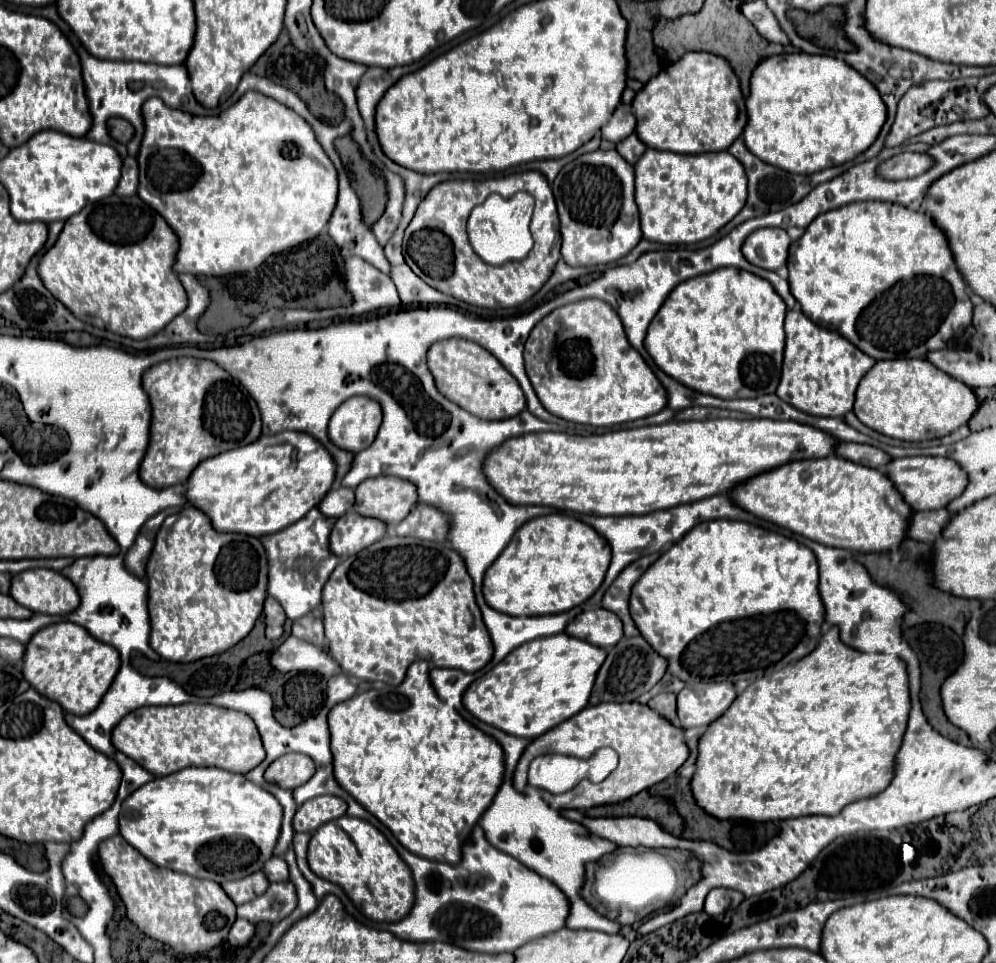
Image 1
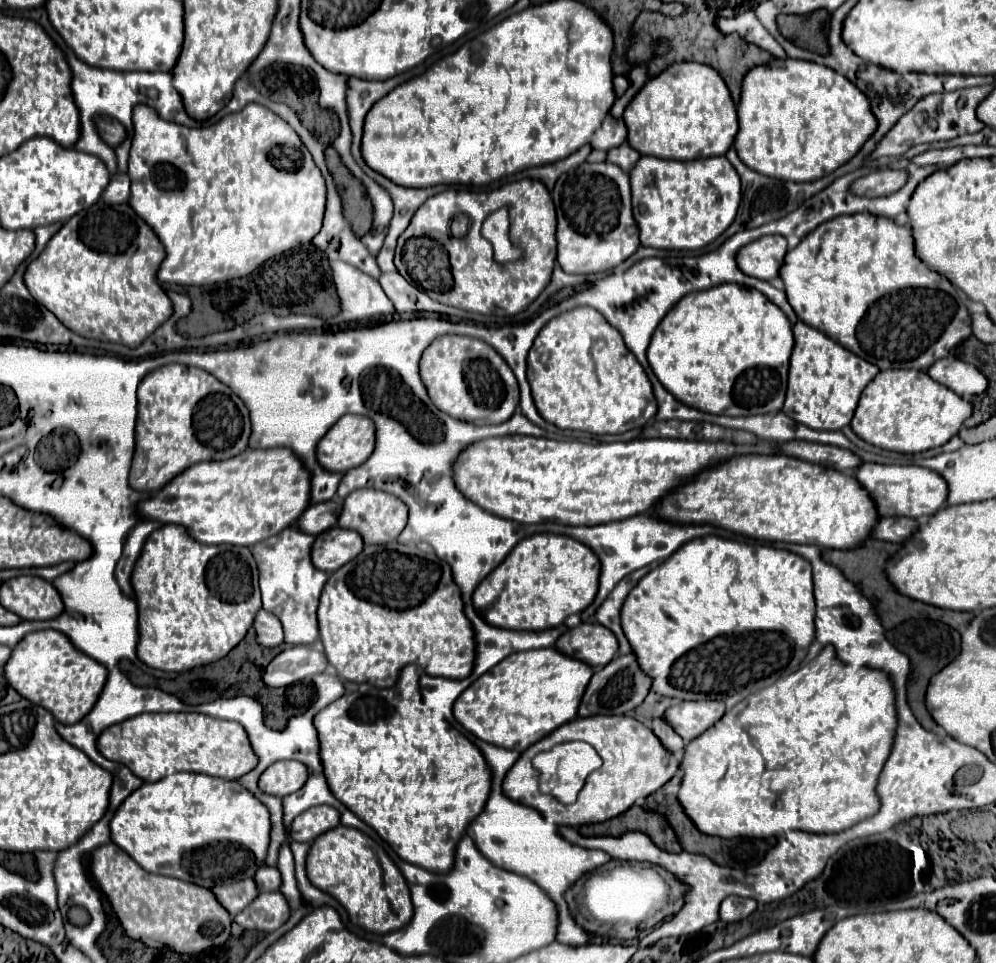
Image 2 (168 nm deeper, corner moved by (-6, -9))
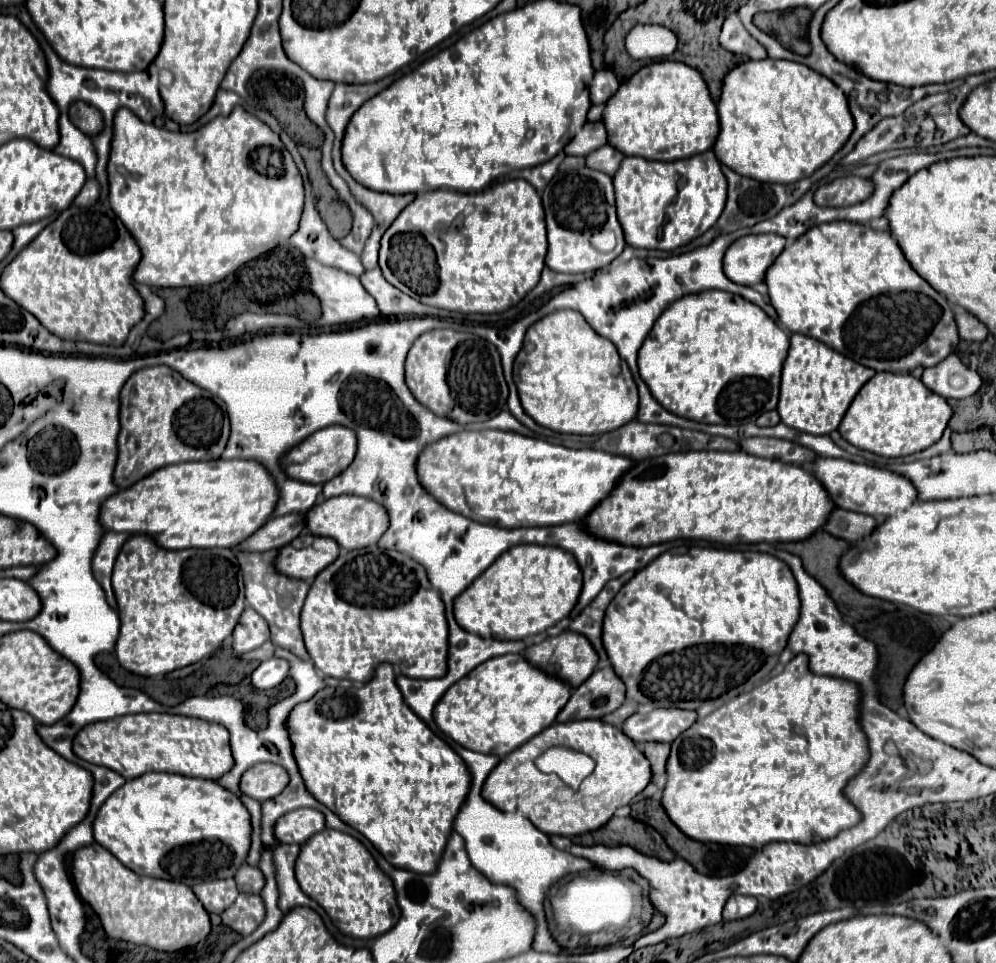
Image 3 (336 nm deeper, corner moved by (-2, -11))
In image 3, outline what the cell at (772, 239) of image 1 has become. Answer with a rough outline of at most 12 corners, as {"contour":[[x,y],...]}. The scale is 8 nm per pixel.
{"contour":[[747,234],[723,256],[725,276],[763,282],[785,248],[779,234]]}

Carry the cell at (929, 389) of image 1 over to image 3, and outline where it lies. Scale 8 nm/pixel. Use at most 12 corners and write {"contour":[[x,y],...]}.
{"contour":[[877,372],[837,430],[885,458],[933,446],[953,410],[909,374]]}

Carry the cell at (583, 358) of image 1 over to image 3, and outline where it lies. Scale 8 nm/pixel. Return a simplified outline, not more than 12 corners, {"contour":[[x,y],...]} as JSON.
{"contour":[[575,310],[525,334],[523,410],[561,434],[637,416],[617,348]]}

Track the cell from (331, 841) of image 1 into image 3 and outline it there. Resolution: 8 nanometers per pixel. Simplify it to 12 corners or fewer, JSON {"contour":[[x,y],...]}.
{"contour":[[339,830],[295,876],[339,932],[375,938],[401,912],[389,876]]}

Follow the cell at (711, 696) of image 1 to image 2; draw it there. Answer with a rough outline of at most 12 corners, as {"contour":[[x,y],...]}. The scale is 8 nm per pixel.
{"contour":[[721,700],[675,702],[665,718],[687,742],[725,714]]}

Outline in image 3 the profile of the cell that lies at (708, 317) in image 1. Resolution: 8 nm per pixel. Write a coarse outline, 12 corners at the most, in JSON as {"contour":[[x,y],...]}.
{"contour":[[721,290],[675,300],[637,366],[671,414],[777,408],[783,332]]}

